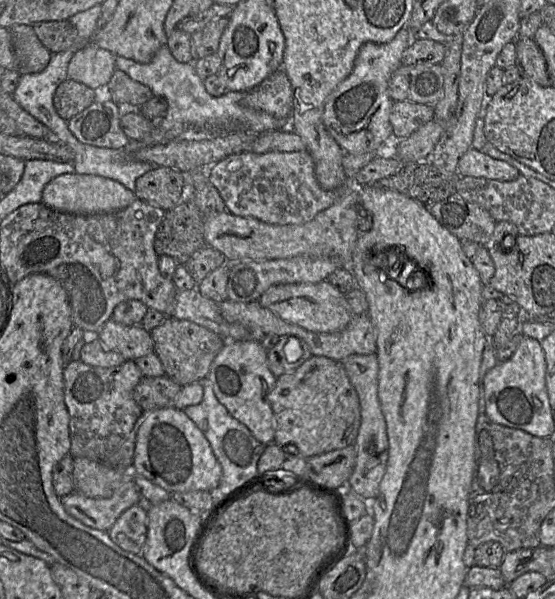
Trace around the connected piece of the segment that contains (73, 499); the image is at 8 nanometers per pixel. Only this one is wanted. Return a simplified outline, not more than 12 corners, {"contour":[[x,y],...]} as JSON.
{"contour":[[133,480],[110,498],[77,490],[61,498],[84,525],[108,531],[128,508],[145,504]]}

